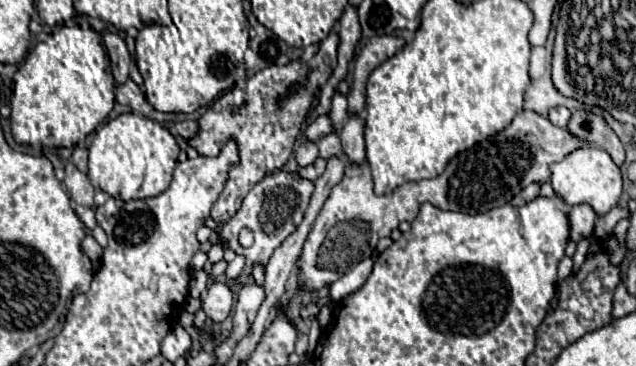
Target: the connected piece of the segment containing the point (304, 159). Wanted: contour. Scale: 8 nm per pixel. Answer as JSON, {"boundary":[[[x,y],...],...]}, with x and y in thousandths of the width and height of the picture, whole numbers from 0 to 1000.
{"boundary":[[[476,385],[470,396],[470,407],[464,413],[464,434],[467,434],[470,456],[489,451],[498,429],[502,429],[502,407],[498,407],[498,391],[492,391],[492,385]]]}

